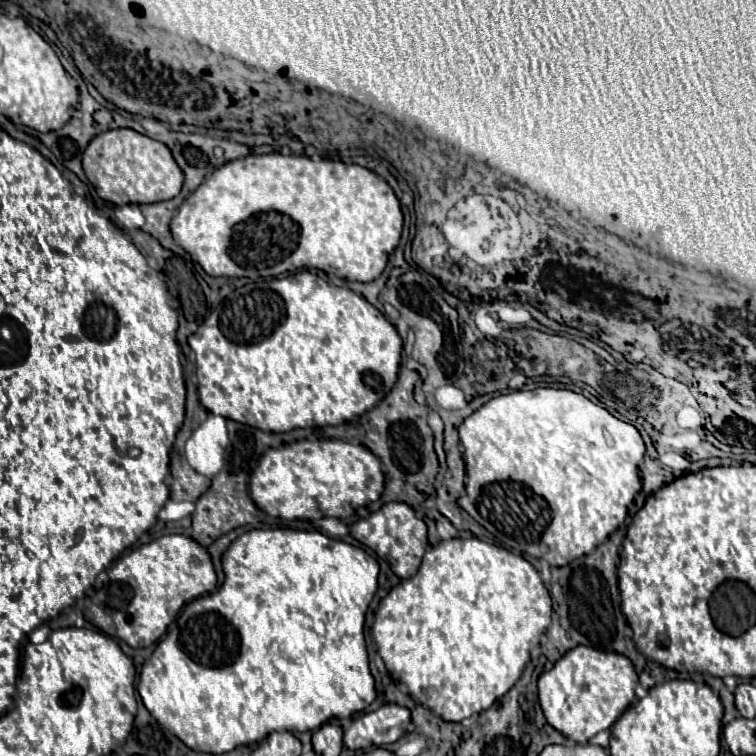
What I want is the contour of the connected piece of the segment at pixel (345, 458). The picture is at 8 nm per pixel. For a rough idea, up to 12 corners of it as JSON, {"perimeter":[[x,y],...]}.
{"perimeter":[[335,438],[265,452],[249,492],[277,518],[349,518],[379,458]]}

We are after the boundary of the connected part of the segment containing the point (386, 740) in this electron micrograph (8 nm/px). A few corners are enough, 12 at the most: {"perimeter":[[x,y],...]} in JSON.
{"perimeter":[[383,704],[361,714],[344,733],[349,750],[397,742],[411,712]]}

